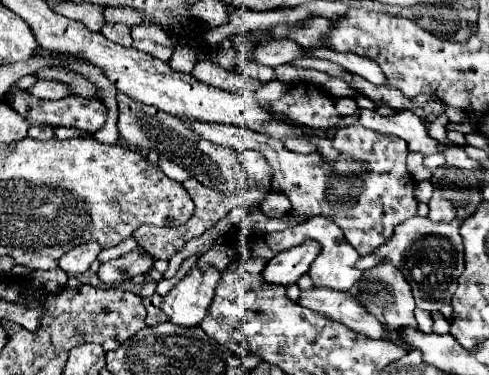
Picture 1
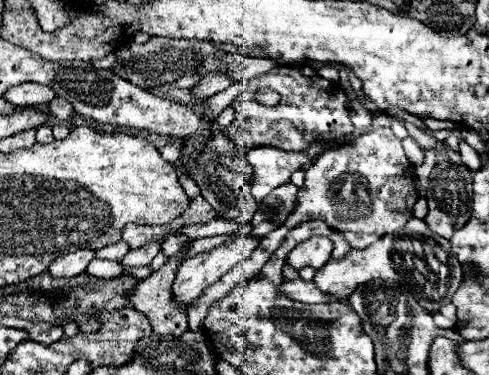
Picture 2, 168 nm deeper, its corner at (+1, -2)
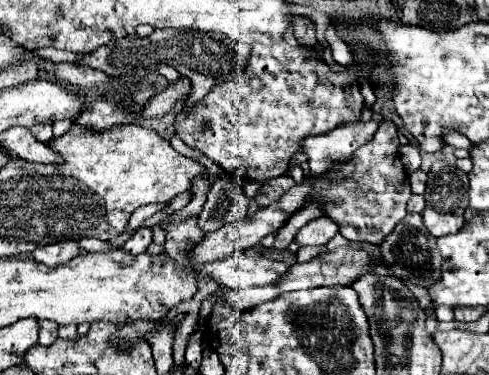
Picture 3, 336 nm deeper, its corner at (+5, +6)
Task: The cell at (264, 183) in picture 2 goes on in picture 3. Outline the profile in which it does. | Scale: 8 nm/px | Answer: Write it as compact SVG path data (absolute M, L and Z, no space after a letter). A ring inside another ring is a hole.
M377 122L341 124L327 134L307 136L301 140L301 152L307 156L313 174L321 174L337 160L347 160L359 146L367 144L377 130Z

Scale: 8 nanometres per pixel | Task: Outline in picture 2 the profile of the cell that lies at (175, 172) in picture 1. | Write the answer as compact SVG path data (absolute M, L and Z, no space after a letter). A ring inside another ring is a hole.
M180 173L179 182L183 186L188 198L191 200L194 197L200 195L200 190L196 183L186 174Z

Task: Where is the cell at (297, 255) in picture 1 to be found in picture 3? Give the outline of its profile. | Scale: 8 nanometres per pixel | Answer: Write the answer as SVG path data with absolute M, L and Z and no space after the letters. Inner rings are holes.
M321 216L305 224L295 236L295 242L299 246L325 246L335 234L337 234L337 224L327 216Z

